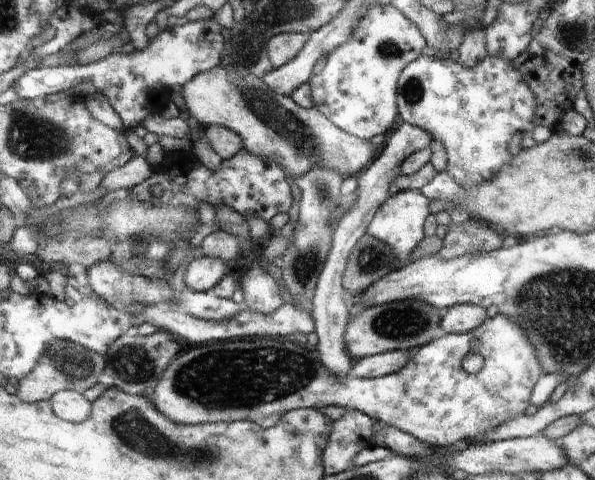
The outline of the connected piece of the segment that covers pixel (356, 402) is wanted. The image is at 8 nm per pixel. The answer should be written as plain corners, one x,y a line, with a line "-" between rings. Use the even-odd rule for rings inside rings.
498,313
494,317
486,318
486,321
474,328
472,331
465,334
446,334
441,339
432,340
430,343
423,345
421,348
414,351
408,363
393,374
388,374
382,377
375,378
355,378
349,373
347,376
339,378
337,375
331,374
327,366
322,362
316,347
310,347
307,344
302,345
297,342
282,341
280,338
248,338
243,340
226,341
226,343
210,343
210,345
200,345
200,347
192,347
190,351
182,353
176,357
176,361
169,363
169,366
164,370
162,379
158,382
154,391
149,395
150,400
155,403
155,406
165,413
172,421
176,423
210,423
210,421
254,421
262,427
274,427
279,424
279,421
286,413
298,408
316,408
317,410
327,405
337,405
338,407
346,407
349,409
358,410
368,417
371,417
376,425
384,424
397,427
400,431
413,435
416,439
423,441
427,446
435,448
437,446
452,445
457,441
474,440
478,436
485,436
499,428
504,422
512,418
524,416
526,407
530,405
530,391
536,385
536,381
540,379
540,375
545,375
545,369
540,363
539,355
536,353
535,345
532,345
524,329
520,327
510,317
-
472,341
481,341
483,347
480,347
480,353
484,358
484,367
477,374
470,374
462,368
462,359
472,350

